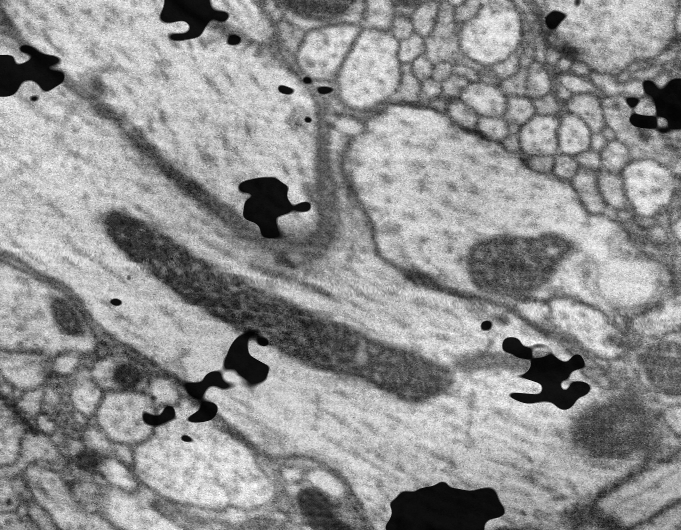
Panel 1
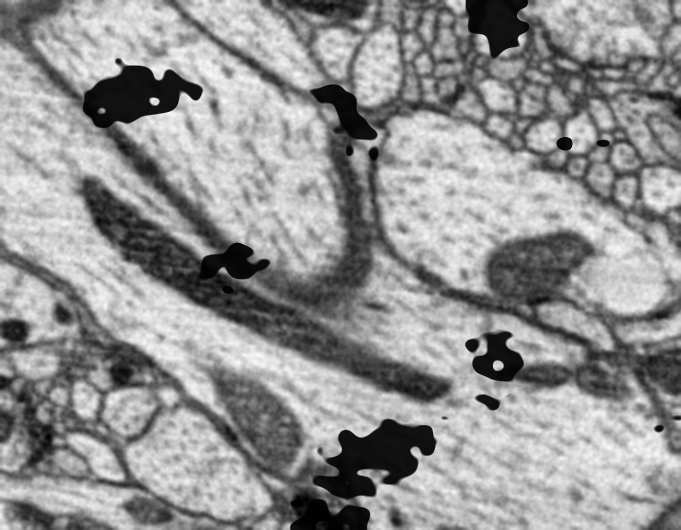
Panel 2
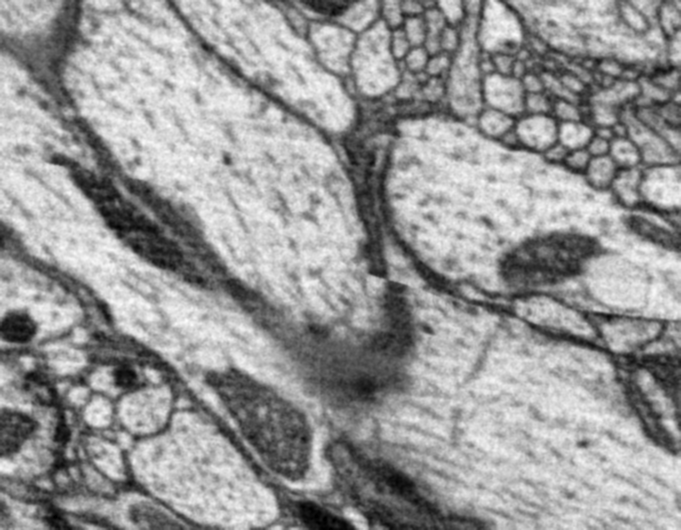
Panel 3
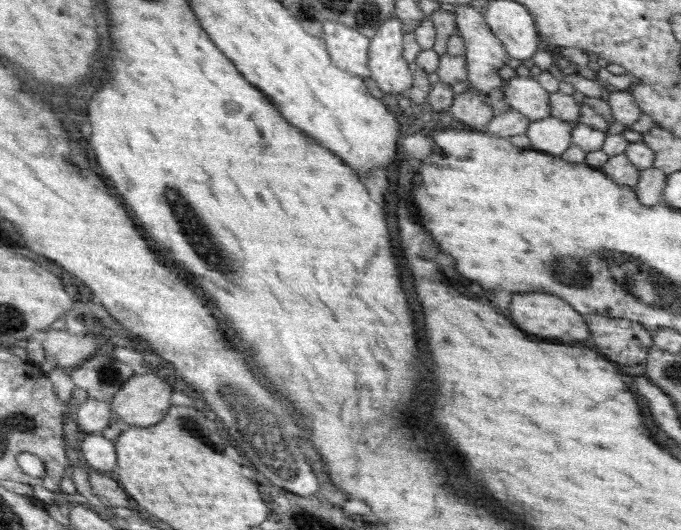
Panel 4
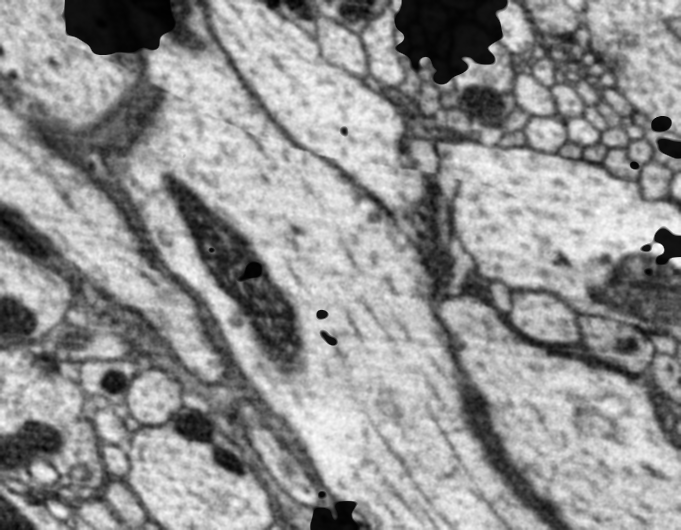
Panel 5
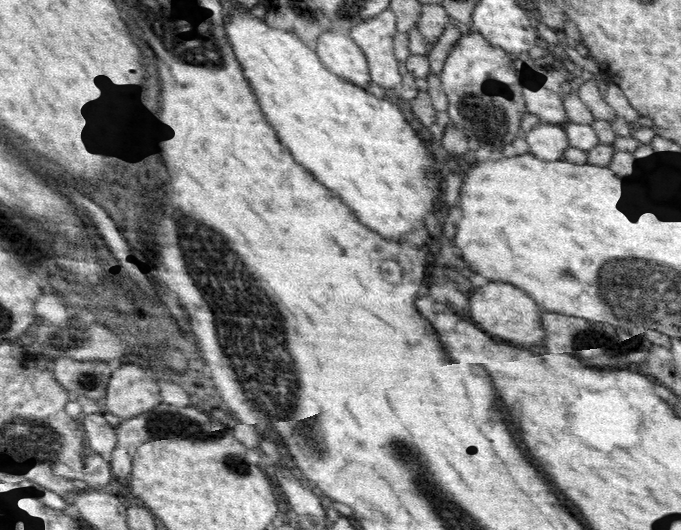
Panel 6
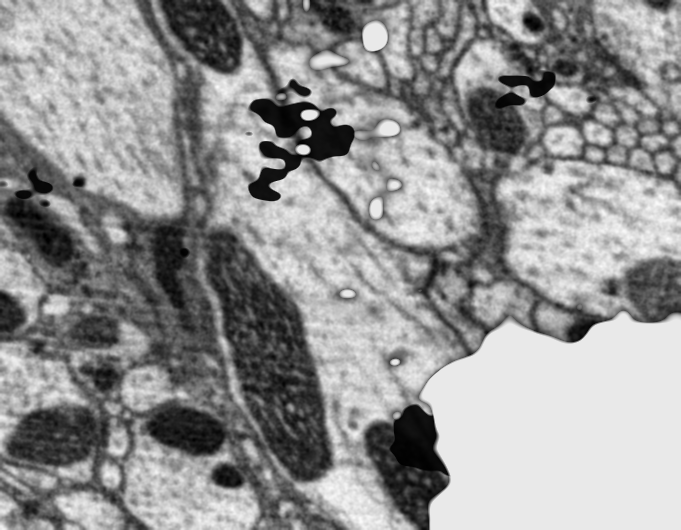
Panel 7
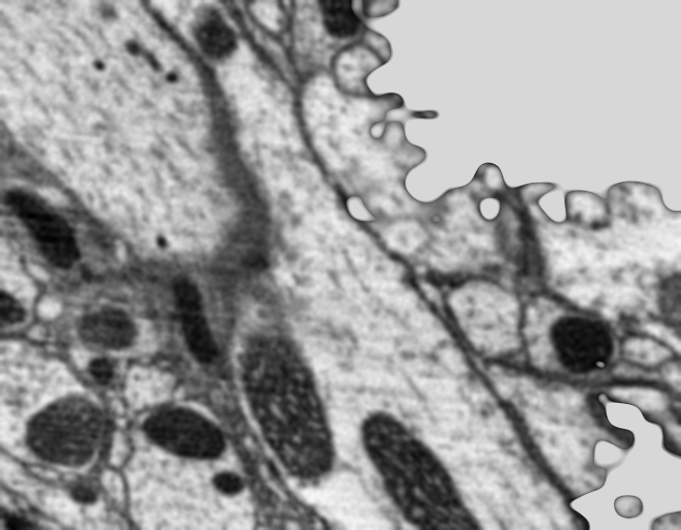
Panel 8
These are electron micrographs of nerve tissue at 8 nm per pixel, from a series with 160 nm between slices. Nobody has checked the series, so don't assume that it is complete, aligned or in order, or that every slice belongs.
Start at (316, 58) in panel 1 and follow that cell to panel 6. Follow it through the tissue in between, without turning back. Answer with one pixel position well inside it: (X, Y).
(336, 51)

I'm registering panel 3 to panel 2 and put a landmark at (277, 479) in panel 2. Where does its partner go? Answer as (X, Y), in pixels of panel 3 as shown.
(287, 482)

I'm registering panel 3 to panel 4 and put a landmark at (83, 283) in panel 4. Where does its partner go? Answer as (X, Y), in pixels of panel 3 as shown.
(93, 286)

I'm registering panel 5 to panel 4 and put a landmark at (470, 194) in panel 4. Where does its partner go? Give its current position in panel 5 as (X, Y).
(480, 197)

